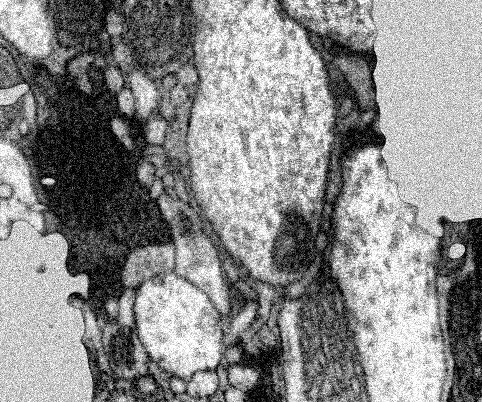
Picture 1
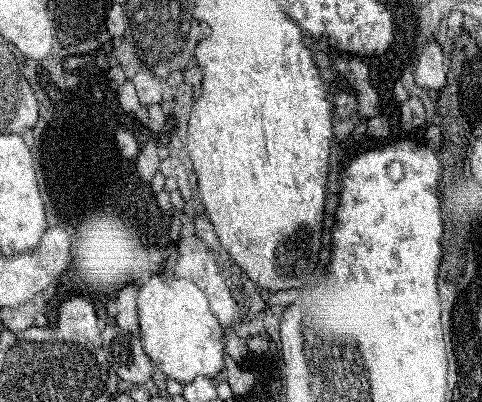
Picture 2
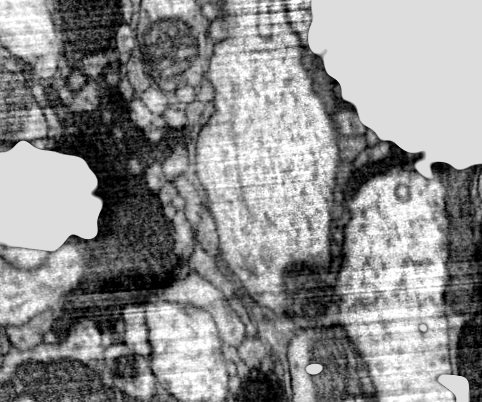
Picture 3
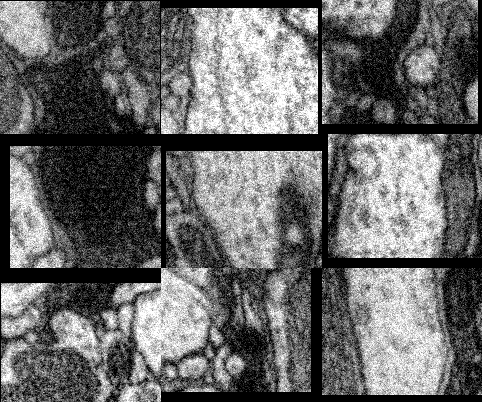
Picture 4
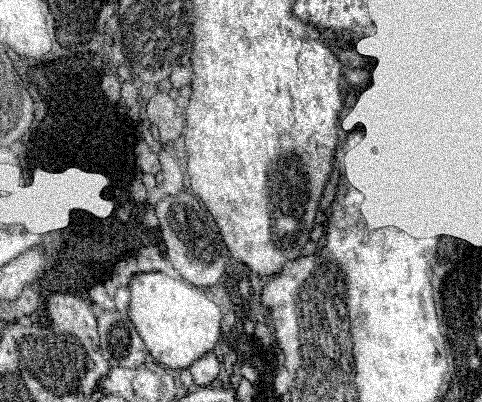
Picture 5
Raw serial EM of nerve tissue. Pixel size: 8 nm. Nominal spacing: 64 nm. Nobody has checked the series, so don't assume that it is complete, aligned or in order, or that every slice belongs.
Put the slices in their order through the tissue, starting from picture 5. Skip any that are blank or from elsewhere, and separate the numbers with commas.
5, 4, 1, 2, 3

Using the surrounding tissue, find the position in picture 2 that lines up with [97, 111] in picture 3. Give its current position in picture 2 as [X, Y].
[90, 94]

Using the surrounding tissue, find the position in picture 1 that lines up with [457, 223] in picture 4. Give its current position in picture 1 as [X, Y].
[451, 234]

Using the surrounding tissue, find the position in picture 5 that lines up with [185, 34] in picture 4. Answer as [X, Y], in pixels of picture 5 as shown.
[189, 26]

